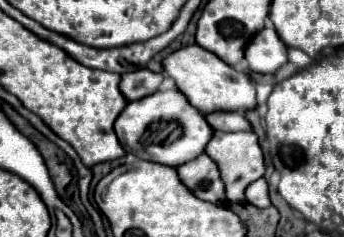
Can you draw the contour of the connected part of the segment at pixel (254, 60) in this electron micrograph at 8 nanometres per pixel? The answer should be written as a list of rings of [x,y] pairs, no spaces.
[[[267,25],[251,39],[245,49],[245,59],[251,71],[275,73],[283,63],[287,63],[287,45],[279,39],[277,31]]]

